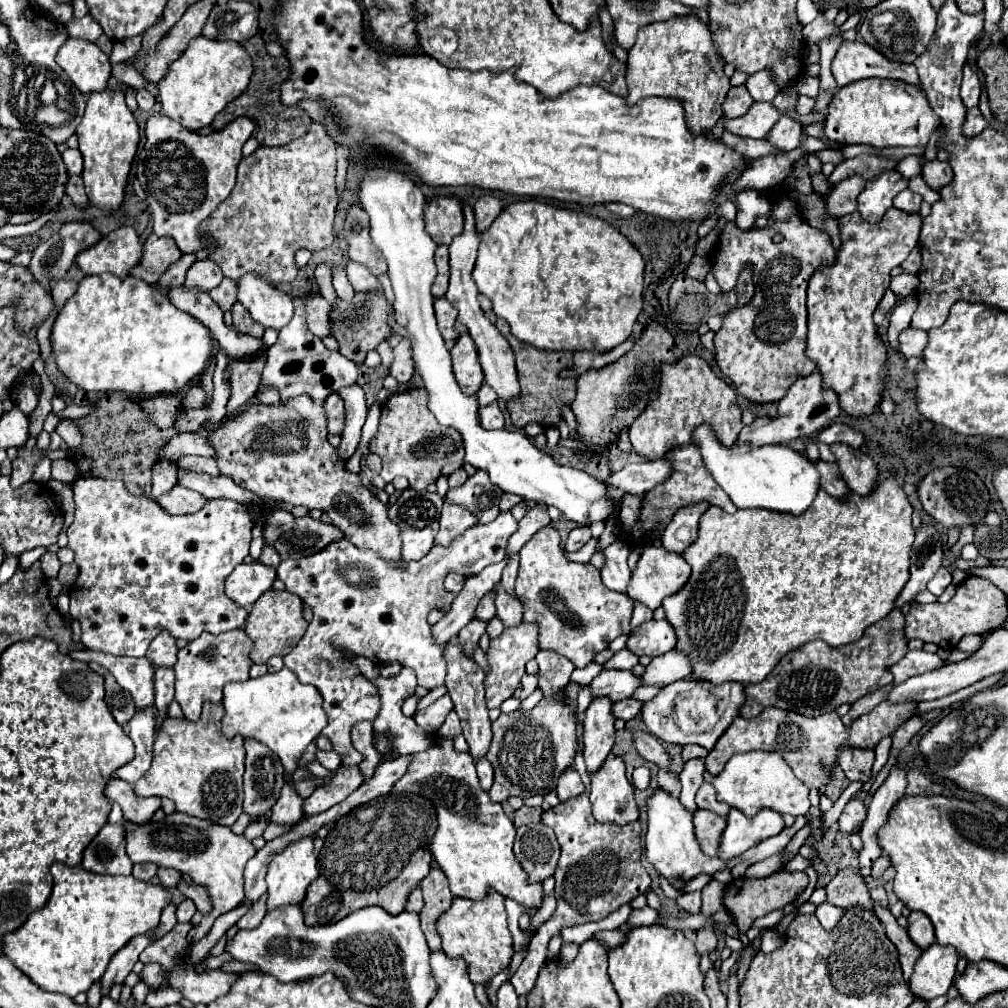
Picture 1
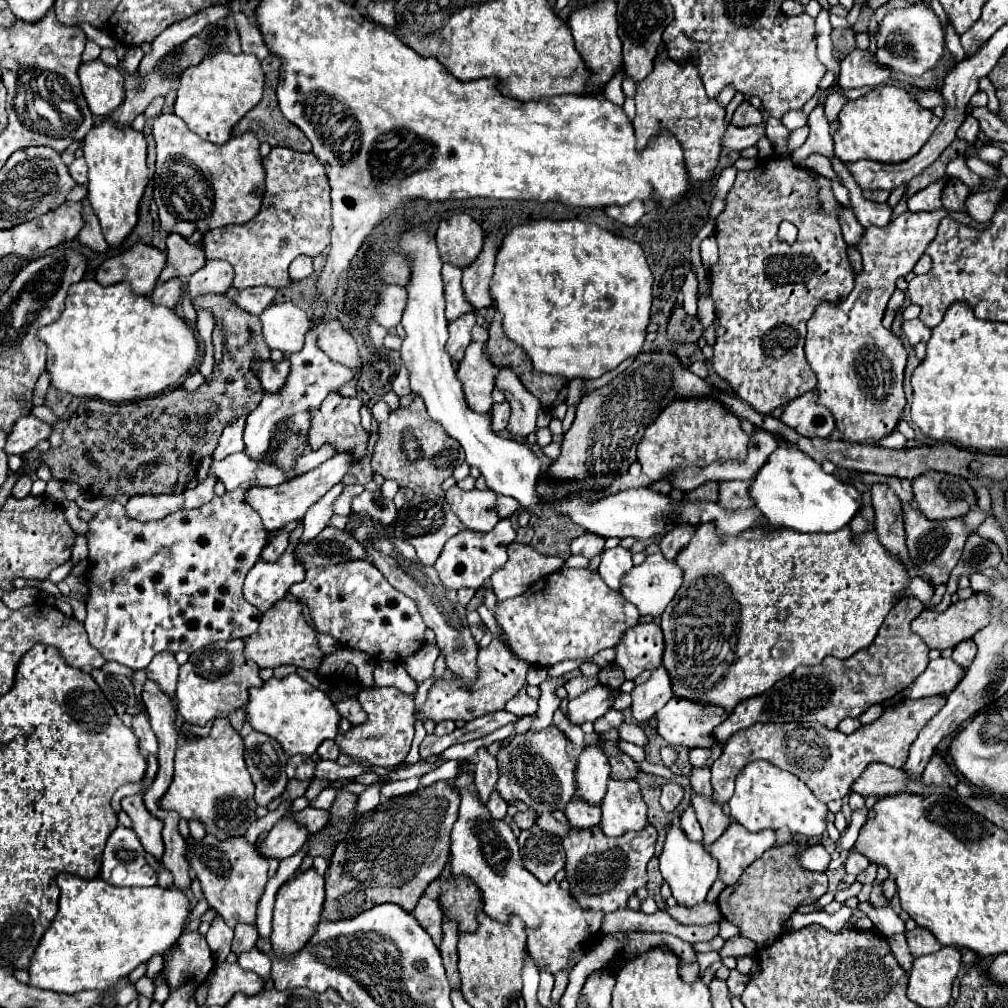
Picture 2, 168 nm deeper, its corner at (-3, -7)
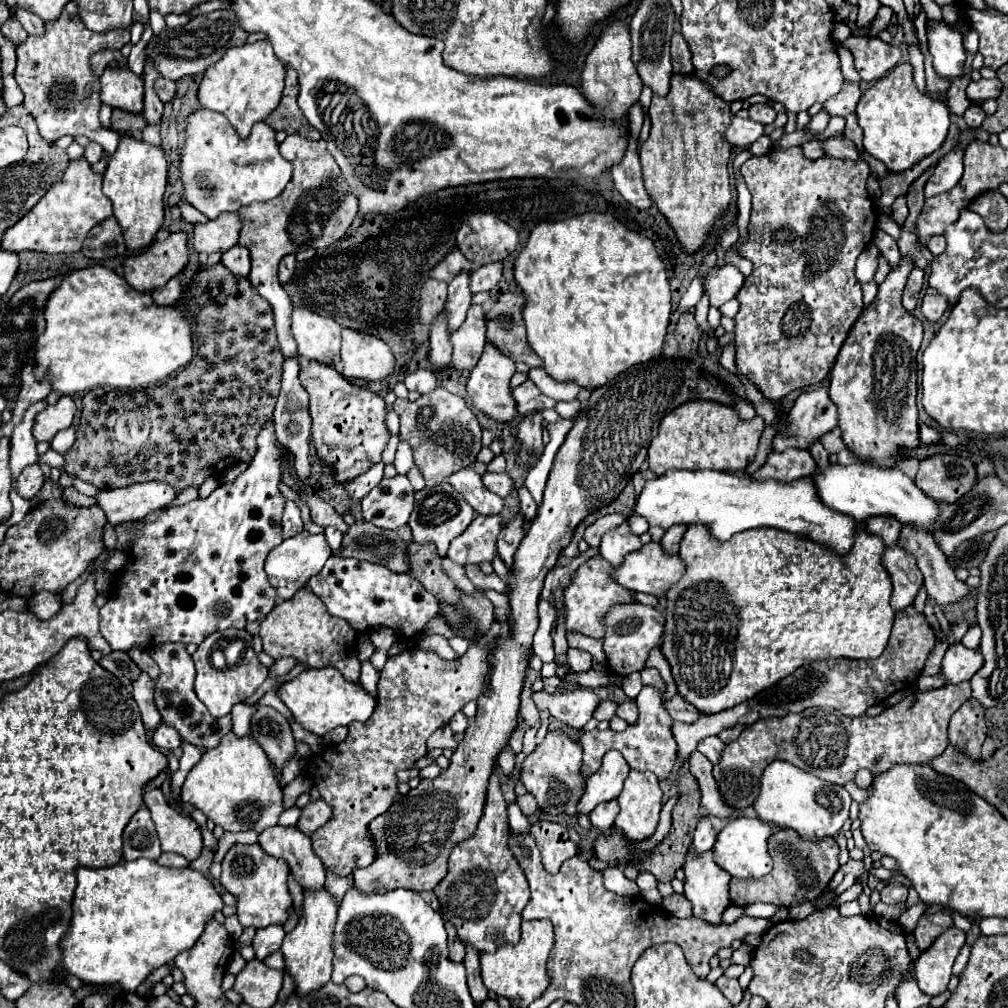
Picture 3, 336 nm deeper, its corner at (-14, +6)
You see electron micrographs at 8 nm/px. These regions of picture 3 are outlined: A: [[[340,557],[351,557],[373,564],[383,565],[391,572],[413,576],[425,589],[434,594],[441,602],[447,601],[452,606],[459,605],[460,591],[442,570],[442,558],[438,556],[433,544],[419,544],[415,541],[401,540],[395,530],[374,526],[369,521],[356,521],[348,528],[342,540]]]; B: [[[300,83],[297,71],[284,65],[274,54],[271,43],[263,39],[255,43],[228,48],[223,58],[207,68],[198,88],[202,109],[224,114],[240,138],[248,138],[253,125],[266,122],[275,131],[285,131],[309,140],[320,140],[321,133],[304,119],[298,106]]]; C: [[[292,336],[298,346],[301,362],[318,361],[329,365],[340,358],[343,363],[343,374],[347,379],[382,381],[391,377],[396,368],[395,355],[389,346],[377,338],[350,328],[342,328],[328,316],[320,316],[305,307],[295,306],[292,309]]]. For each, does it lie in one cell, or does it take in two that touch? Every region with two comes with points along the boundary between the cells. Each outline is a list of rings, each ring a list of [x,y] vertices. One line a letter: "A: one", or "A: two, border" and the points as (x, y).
A: two, border (408, 543), (407, 562), (410, 574)
B: two, border (286, 66), (284, 87), (279, 103), (266, 117), (266, 121)
C: two, border (342, 328), (339, 349), (340, 357)

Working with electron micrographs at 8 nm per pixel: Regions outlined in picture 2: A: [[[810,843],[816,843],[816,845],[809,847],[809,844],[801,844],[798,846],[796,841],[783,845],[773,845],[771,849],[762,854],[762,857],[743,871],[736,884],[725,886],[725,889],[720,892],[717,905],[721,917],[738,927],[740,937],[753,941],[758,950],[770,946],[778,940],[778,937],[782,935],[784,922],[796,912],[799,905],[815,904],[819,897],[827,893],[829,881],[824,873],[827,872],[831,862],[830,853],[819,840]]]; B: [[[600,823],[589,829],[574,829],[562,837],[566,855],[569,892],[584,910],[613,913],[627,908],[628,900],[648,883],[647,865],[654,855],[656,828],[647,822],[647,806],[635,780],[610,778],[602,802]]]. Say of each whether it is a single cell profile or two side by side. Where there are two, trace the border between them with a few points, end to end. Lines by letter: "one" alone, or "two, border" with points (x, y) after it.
A: two, border (805, 845), (794, 856), (794, 859), (807, 870), (823, 873)
B: two, border (647, 822), (639, 830), (627, 831), (615, 837), (605, 833), (599, 824)

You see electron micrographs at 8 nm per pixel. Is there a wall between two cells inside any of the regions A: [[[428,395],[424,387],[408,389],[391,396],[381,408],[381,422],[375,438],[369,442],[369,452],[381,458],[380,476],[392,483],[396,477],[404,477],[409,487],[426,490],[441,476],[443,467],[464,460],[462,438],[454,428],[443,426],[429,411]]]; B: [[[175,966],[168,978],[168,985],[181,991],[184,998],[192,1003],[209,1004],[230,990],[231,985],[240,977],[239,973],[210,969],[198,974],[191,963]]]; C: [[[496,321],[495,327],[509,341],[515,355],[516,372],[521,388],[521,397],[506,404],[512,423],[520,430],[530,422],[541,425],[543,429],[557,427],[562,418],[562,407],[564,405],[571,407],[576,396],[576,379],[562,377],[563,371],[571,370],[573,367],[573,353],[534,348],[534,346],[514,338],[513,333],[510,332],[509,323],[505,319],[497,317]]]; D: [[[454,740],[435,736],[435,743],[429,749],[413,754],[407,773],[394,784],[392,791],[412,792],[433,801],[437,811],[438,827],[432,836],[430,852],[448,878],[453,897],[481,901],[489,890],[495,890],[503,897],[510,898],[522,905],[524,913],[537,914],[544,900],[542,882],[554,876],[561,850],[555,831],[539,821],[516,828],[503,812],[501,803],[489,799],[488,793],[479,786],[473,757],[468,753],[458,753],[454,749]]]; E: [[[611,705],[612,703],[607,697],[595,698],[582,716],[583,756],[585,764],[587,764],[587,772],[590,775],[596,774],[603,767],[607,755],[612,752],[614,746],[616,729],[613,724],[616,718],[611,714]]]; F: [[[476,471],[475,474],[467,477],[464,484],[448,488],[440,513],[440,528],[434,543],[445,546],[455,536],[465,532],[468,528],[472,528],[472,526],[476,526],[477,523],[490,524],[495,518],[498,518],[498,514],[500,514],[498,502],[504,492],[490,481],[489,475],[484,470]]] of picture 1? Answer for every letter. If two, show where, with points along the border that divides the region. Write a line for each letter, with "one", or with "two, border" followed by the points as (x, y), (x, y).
A: one
B: one
C: one
D: two, border (516, 828), (513, 838), (513, 854), (527, 873), (527, 879), (531, 883), (541, 883)
E: one
F: two, border (444, 501), (447, 500), (450, 503), (464, 507), (478, 522)

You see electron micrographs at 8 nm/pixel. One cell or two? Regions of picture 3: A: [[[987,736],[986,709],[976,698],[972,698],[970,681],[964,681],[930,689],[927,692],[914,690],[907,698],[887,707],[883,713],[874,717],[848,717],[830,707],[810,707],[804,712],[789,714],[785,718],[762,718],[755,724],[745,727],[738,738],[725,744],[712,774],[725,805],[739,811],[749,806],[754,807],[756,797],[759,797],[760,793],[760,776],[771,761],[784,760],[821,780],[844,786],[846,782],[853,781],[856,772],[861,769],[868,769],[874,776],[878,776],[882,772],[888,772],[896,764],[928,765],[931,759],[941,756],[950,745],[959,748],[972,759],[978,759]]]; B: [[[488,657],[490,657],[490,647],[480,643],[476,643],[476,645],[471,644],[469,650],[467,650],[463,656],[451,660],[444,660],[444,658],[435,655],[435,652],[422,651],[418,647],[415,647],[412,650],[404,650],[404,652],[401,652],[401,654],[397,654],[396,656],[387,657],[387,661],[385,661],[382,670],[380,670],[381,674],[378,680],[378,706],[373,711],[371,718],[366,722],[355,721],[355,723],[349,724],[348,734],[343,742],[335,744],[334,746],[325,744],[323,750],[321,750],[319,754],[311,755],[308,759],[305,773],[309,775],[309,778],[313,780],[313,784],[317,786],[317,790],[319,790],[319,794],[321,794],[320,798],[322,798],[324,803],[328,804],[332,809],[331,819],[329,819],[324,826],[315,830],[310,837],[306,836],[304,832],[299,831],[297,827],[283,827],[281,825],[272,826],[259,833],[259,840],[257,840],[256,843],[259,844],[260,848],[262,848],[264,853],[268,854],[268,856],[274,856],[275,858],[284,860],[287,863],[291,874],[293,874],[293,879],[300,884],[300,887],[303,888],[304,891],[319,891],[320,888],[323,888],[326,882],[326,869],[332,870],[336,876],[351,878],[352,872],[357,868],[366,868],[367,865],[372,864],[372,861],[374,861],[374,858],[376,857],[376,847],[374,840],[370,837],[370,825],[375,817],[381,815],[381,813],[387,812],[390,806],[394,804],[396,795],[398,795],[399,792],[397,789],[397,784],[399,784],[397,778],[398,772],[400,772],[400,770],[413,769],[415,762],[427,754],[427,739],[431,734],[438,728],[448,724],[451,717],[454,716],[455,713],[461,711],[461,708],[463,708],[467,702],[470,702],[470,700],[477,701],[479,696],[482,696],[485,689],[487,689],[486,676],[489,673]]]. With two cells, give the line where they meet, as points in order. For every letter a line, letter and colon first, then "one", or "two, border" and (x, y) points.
A: two, border (971, 697), (949, 719), (947, 735), (950, 744)
B: two, border (310, 837), (312, 851), (326, 868)

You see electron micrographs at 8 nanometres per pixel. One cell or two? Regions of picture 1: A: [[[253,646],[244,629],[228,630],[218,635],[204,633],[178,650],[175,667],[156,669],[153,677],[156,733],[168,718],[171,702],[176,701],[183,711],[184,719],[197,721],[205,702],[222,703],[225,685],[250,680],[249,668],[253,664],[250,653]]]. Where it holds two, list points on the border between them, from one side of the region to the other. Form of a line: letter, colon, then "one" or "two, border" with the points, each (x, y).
A: two, border (173, 667), (173, 684), (174, 700)

